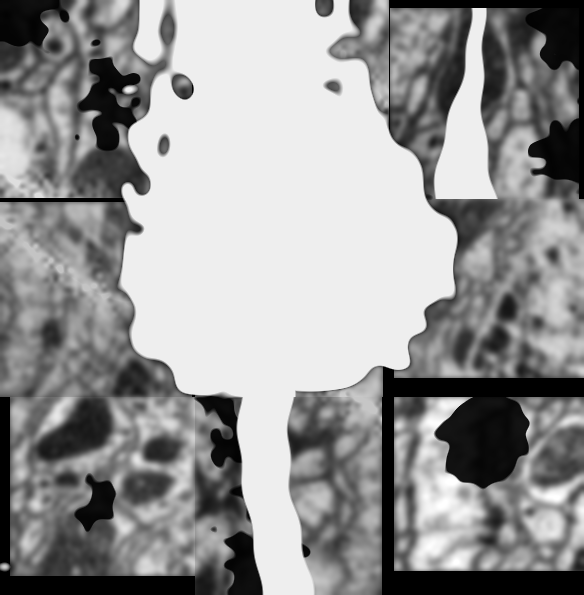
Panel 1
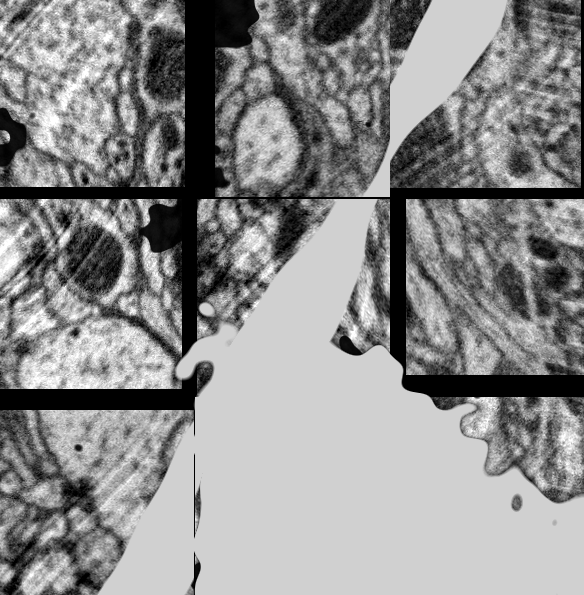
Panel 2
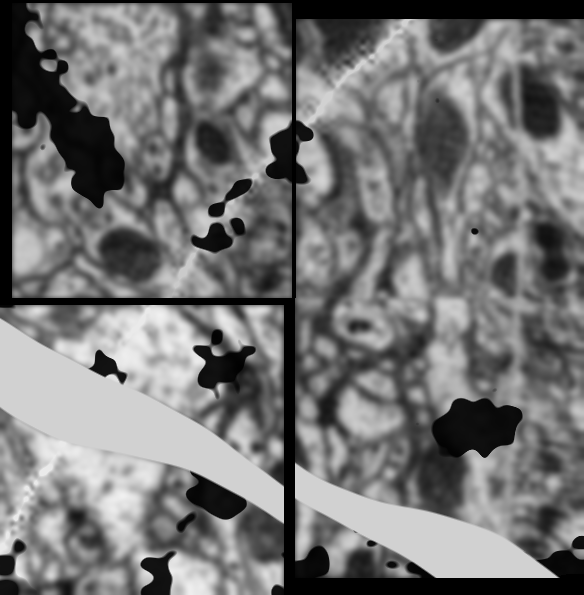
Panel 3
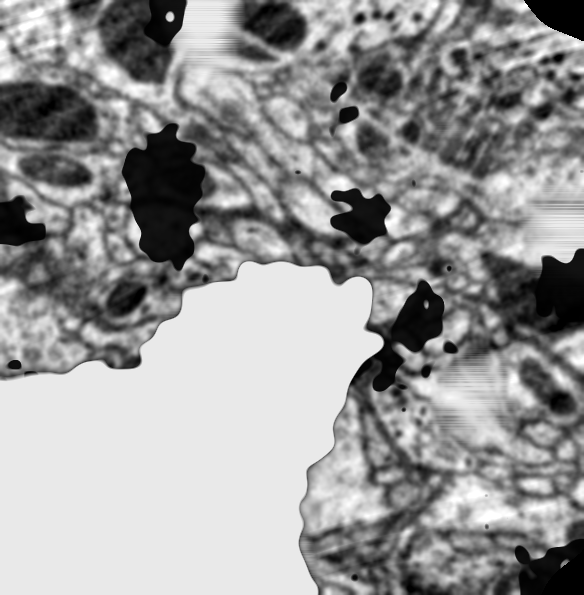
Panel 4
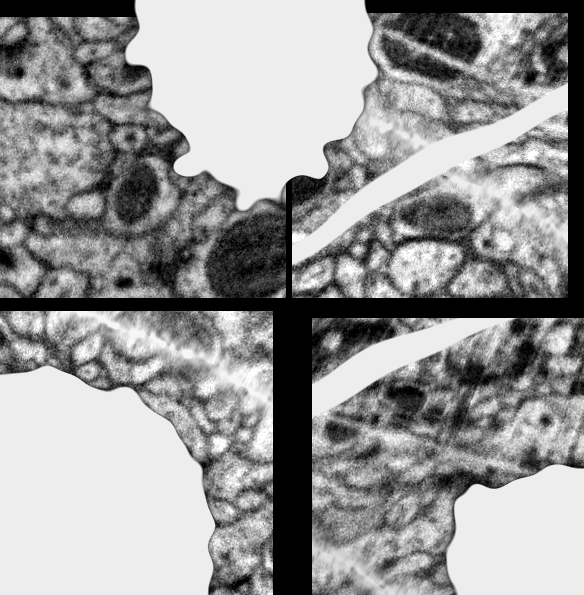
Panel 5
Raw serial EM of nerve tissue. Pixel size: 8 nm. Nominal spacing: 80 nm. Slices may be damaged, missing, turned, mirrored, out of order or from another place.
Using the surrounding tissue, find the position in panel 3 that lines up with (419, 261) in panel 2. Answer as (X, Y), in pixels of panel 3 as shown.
(416, 273)

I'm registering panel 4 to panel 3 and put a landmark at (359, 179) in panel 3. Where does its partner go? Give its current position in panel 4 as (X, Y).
(208, 199)

